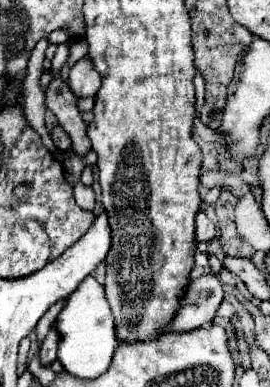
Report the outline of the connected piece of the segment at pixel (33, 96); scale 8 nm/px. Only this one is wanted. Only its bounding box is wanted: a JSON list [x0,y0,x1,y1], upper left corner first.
[20,39,54,151]

